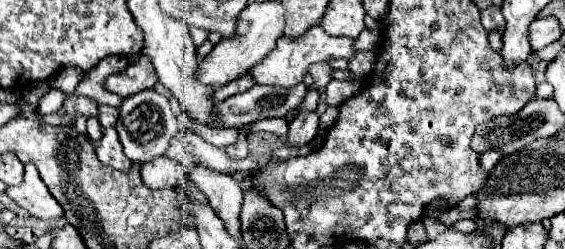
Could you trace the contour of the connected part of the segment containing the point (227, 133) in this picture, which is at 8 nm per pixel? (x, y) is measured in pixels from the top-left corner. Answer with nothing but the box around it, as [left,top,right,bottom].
[184,115,239,147]

